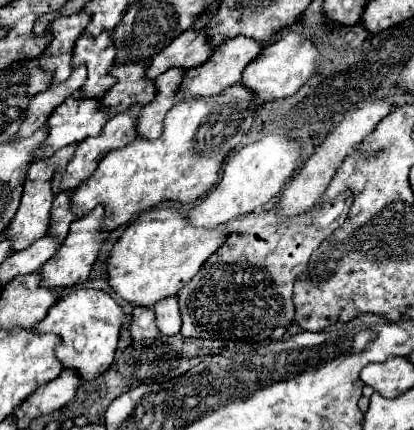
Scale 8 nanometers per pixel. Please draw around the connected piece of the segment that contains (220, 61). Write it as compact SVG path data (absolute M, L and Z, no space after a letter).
M237 36L237 38L229 40L223 46L215 48L205 64L185 72L183 82L179 86L179 94L183 96L183 100L191 100L195 96L215 96L215 94L223 92L227 86L237 84L241 80L241 72L245 70L245 66L251 60L255 60L259 54L261 54L261 44L257 40L247 40L247 36Z

